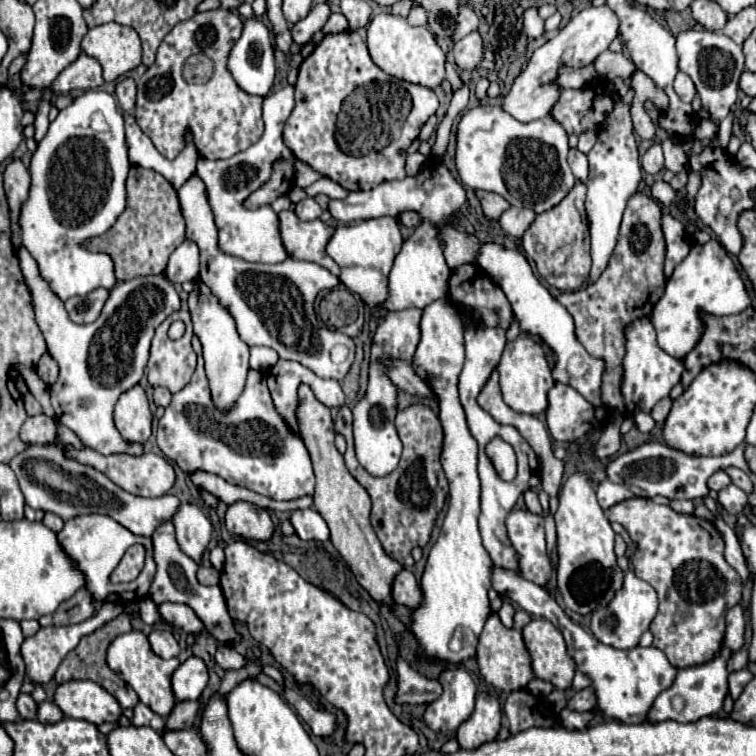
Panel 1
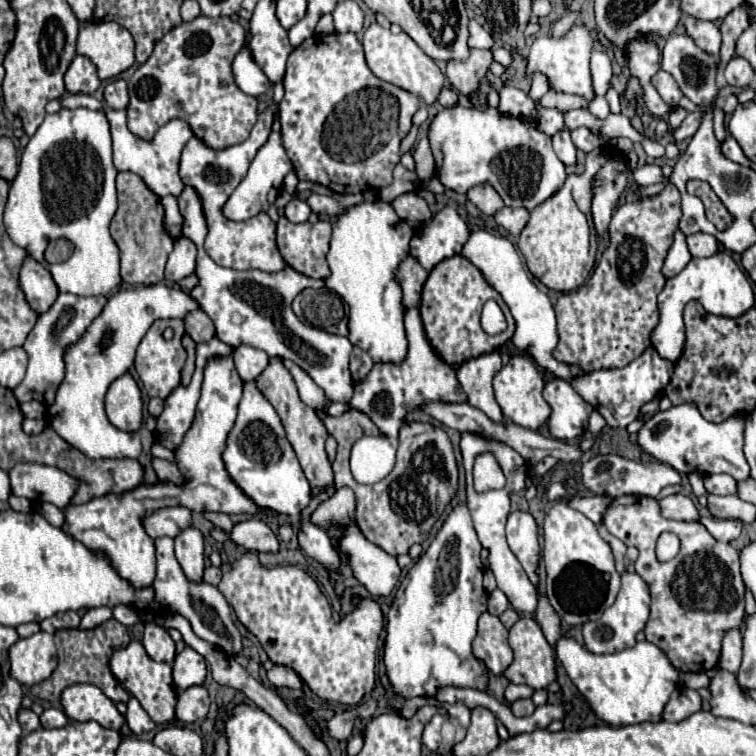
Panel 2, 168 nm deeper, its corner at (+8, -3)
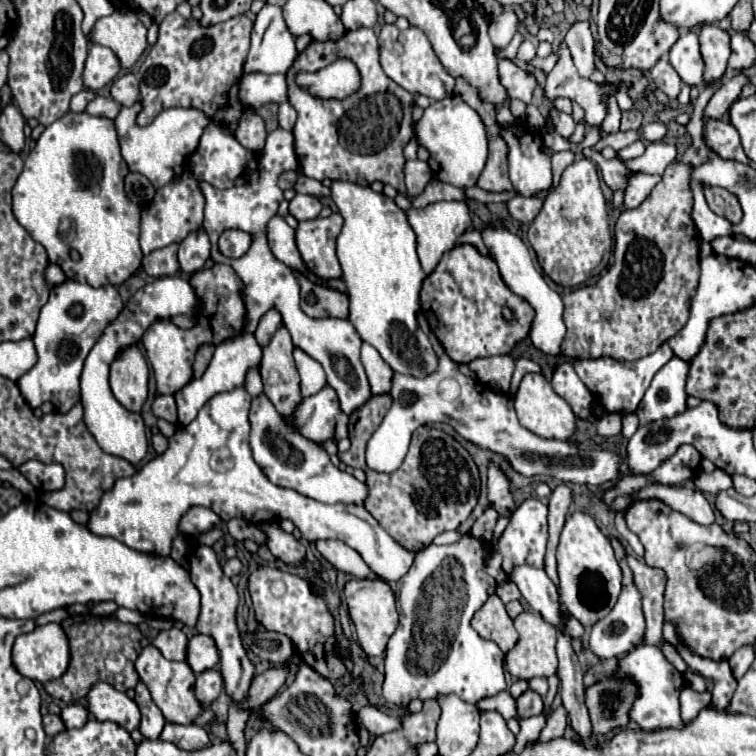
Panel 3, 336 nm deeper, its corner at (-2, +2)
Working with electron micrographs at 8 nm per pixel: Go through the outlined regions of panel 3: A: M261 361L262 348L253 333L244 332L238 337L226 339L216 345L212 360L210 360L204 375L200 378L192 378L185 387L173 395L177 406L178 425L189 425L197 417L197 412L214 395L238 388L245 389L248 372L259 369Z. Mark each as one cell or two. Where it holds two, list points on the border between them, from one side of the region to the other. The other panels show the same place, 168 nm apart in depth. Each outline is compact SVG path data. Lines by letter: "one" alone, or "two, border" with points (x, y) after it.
A: one

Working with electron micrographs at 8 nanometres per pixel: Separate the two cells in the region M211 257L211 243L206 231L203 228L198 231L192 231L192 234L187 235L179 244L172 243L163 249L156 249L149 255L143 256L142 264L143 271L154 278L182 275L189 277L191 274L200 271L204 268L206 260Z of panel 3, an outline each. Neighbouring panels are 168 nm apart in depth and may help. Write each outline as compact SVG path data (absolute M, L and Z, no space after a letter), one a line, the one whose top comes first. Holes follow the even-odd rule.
M201 228L187 235L178 244L177 256L181 273L186 277L204 268L206 260L211 257L211 243L206 231Z
M172 243L163 249L156 249L143 256L143 271L154 278L180 275L181 268L177 256L178 244Z

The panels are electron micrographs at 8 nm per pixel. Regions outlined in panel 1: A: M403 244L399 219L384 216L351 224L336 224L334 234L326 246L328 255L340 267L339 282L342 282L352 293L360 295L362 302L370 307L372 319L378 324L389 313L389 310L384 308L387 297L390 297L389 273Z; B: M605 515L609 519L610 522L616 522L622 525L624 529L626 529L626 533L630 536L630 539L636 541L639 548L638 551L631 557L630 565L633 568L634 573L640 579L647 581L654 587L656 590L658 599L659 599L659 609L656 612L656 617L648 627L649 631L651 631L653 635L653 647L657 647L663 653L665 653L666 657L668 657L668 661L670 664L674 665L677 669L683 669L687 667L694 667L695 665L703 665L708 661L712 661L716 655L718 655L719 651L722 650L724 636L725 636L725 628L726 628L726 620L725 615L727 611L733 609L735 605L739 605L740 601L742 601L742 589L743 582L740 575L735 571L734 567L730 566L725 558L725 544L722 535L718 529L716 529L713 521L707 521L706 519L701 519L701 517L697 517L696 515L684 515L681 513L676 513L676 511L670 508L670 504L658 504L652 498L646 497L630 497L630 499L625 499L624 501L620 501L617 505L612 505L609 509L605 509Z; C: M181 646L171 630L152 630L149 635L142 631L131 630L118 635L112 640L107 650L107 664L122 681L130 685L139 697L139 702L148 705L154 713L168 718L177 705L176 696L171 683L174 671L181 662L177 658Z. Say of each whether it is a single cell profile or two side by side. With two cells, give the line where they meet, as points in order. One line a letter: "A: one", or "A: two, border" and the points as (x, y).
A: one
B: one
C: two, border (147, 635), (150, 647), (161, 658), (169, 659), (173, 656), (176, 657)

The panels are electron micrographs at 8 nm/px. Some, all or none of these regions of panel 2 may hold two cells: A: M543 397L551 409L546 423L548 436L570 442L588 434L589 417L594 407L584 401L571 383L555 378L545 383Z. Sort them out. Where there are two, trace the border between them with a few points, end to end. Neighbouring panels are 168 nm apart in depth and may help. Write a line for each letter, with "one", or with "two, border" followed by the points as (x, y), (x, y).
A: one

